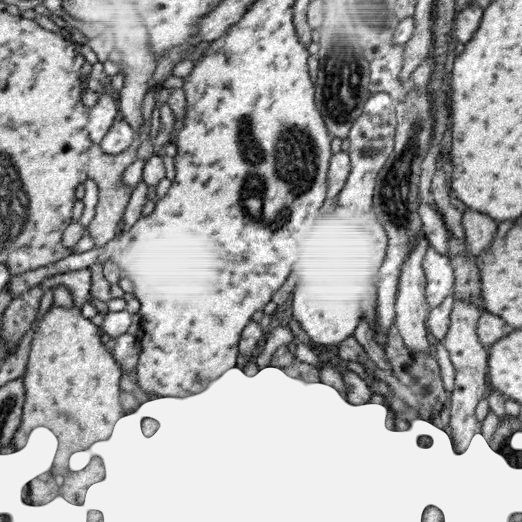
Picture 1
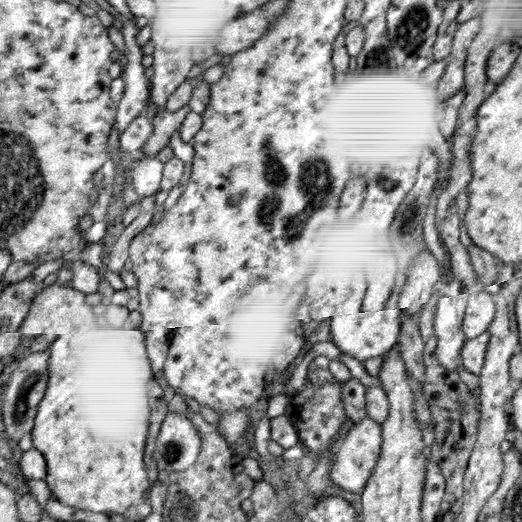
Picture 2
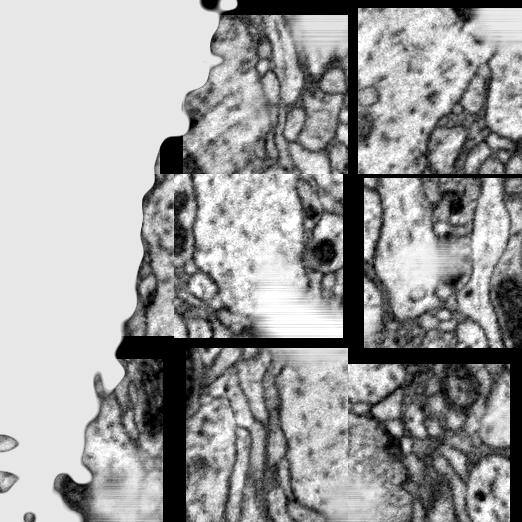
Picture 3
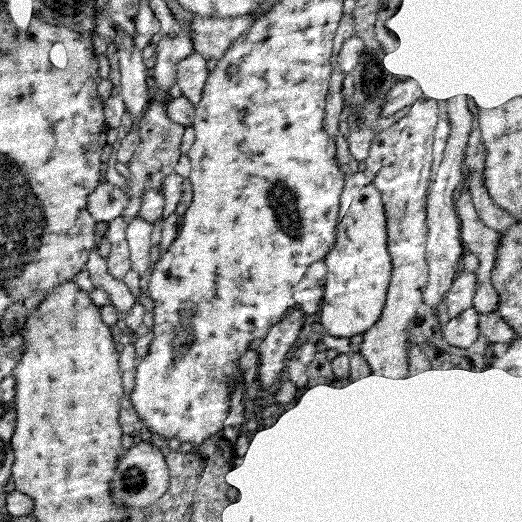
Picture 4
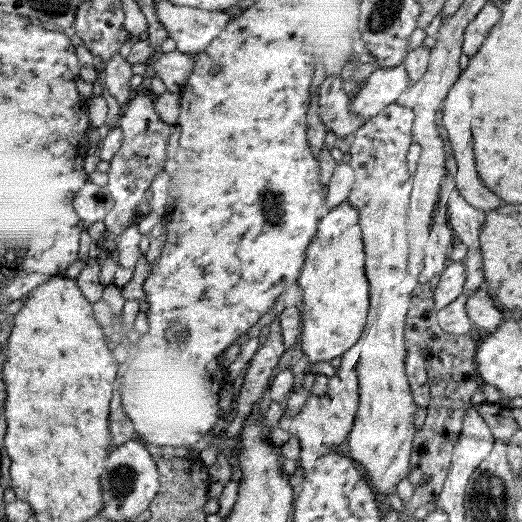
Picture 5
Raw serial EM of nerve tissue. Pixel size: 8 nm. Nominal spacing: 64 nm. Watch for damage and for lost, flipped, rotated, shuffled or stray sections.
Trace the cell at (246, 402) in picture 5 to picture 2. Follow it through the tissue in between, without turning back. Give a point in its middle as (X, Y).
(288, 347)

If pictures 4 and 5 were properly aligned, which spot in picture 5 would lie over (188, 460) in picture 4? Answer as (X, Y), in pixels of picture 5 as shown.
(183, 458)

